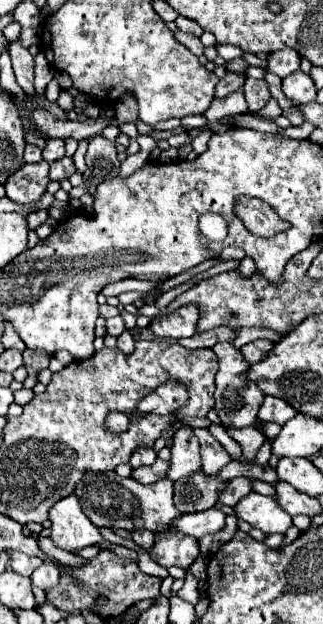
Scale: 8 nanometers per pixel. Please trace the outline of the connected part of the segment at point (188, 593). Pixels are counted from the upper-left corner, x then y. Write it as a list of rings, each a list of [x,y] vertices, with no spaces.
[[[187,573],[184,580],[183,587],[177,592],[177,595],[190,602],[193,606],[198,603],[199,593],[197,590],[198,579],[191,573]]]

